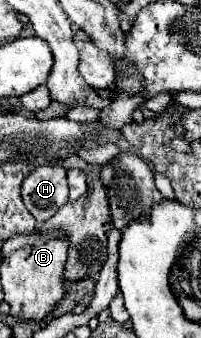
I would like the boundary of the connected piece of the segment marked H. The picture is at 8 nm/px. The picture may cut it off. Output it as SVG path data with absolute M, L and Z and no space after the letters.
M58 166L34 168L24 178L20 194L24 198L24 206L36 218L36 222L44 224L68 200L66 170Z

